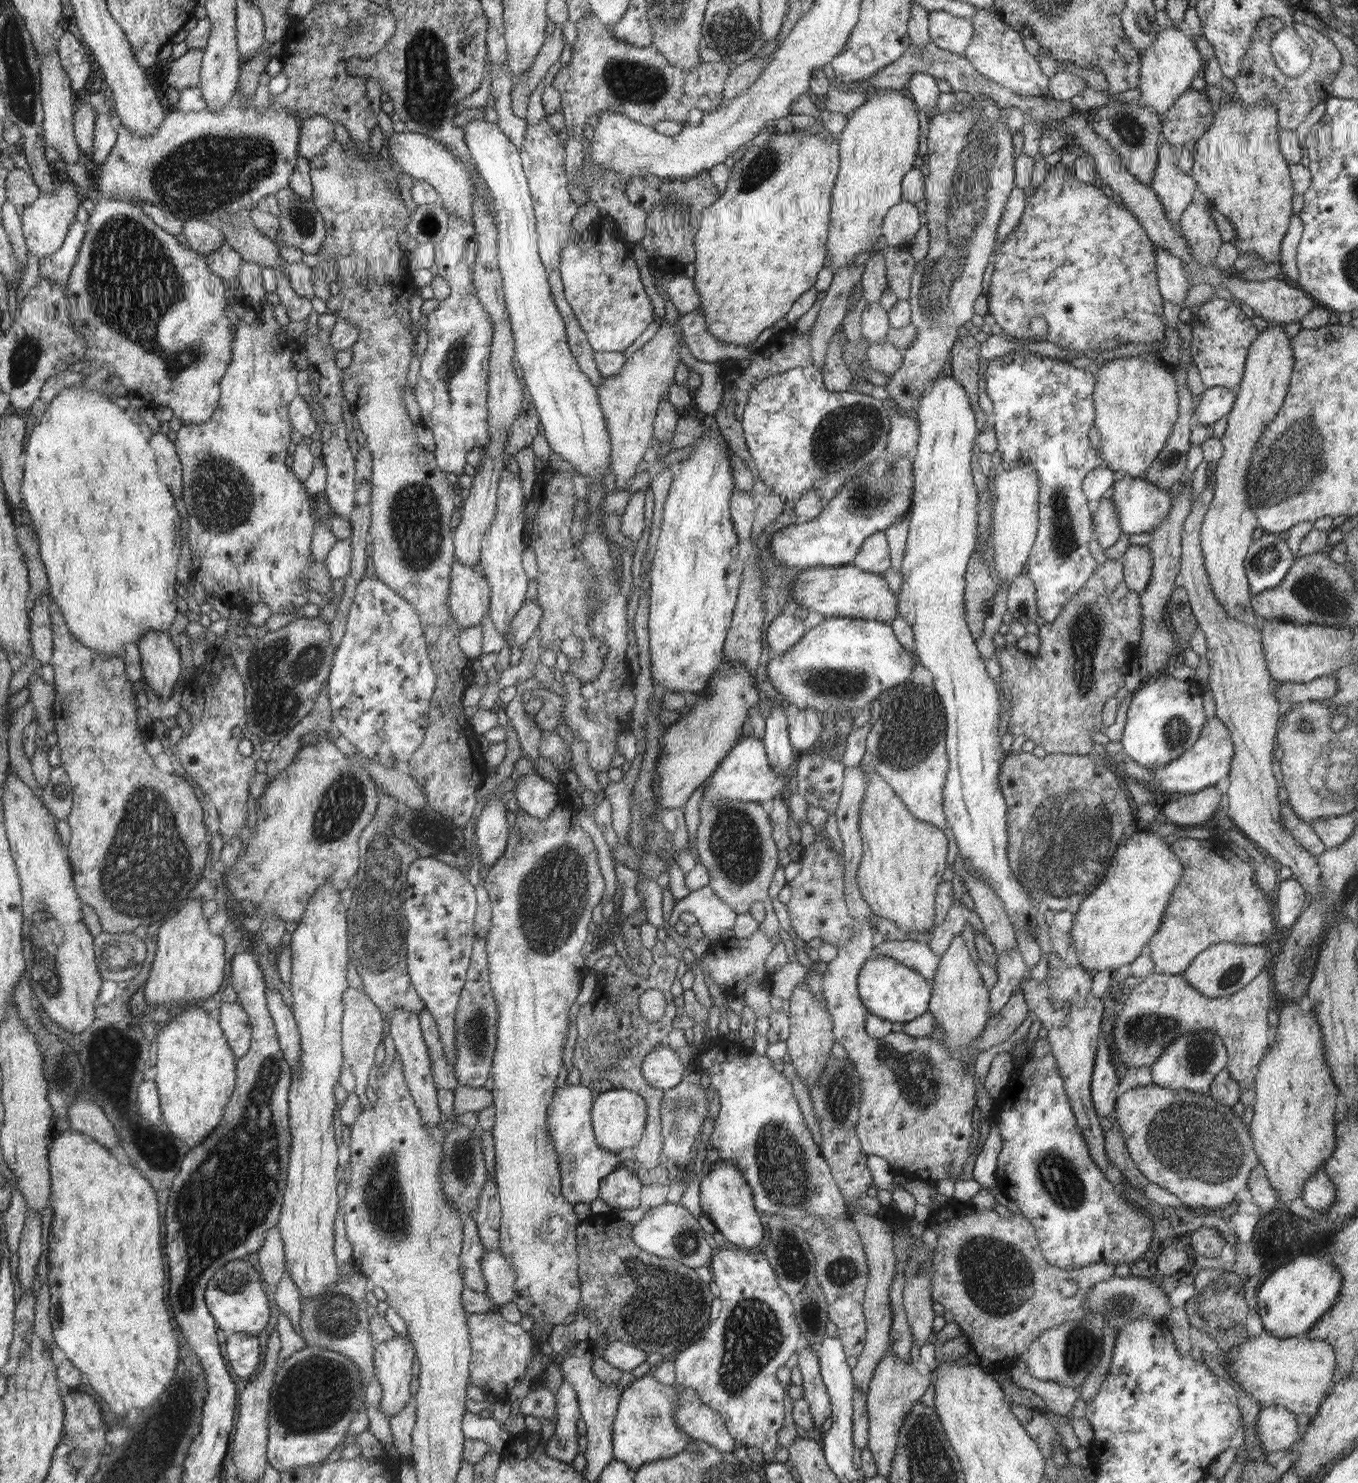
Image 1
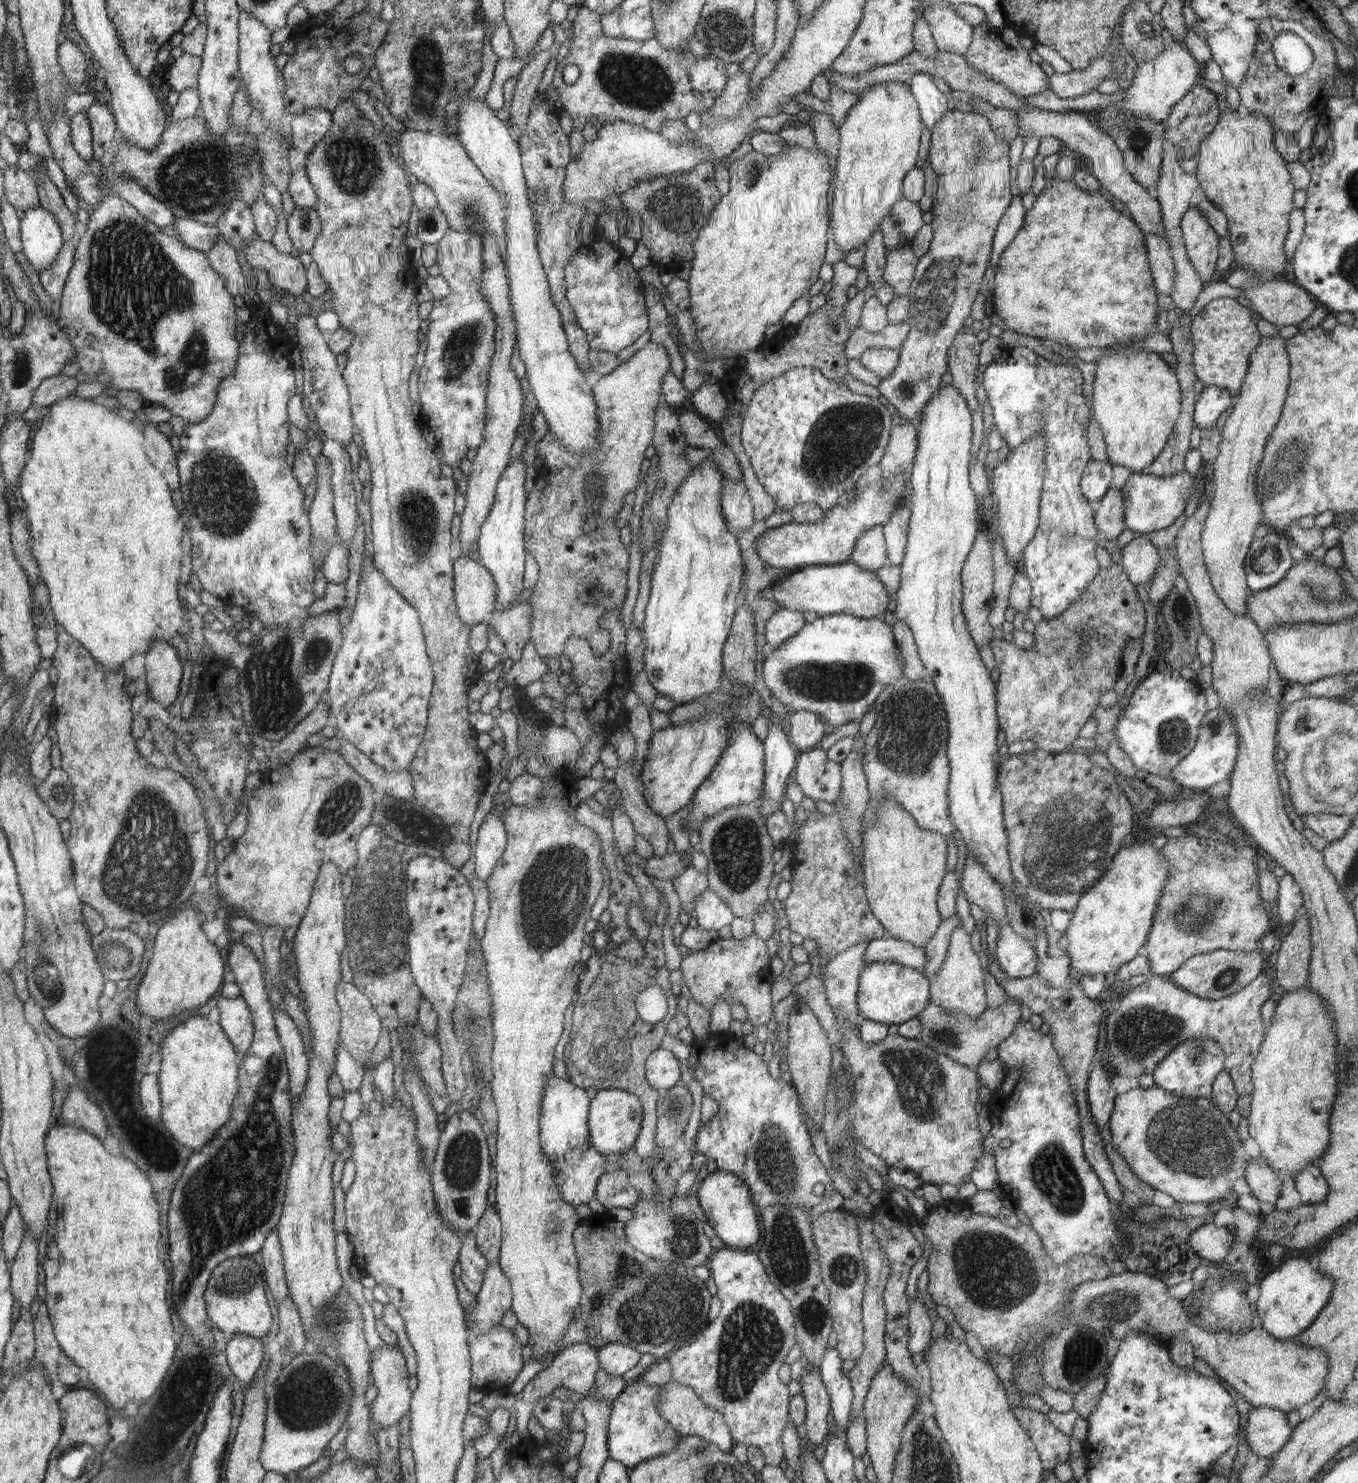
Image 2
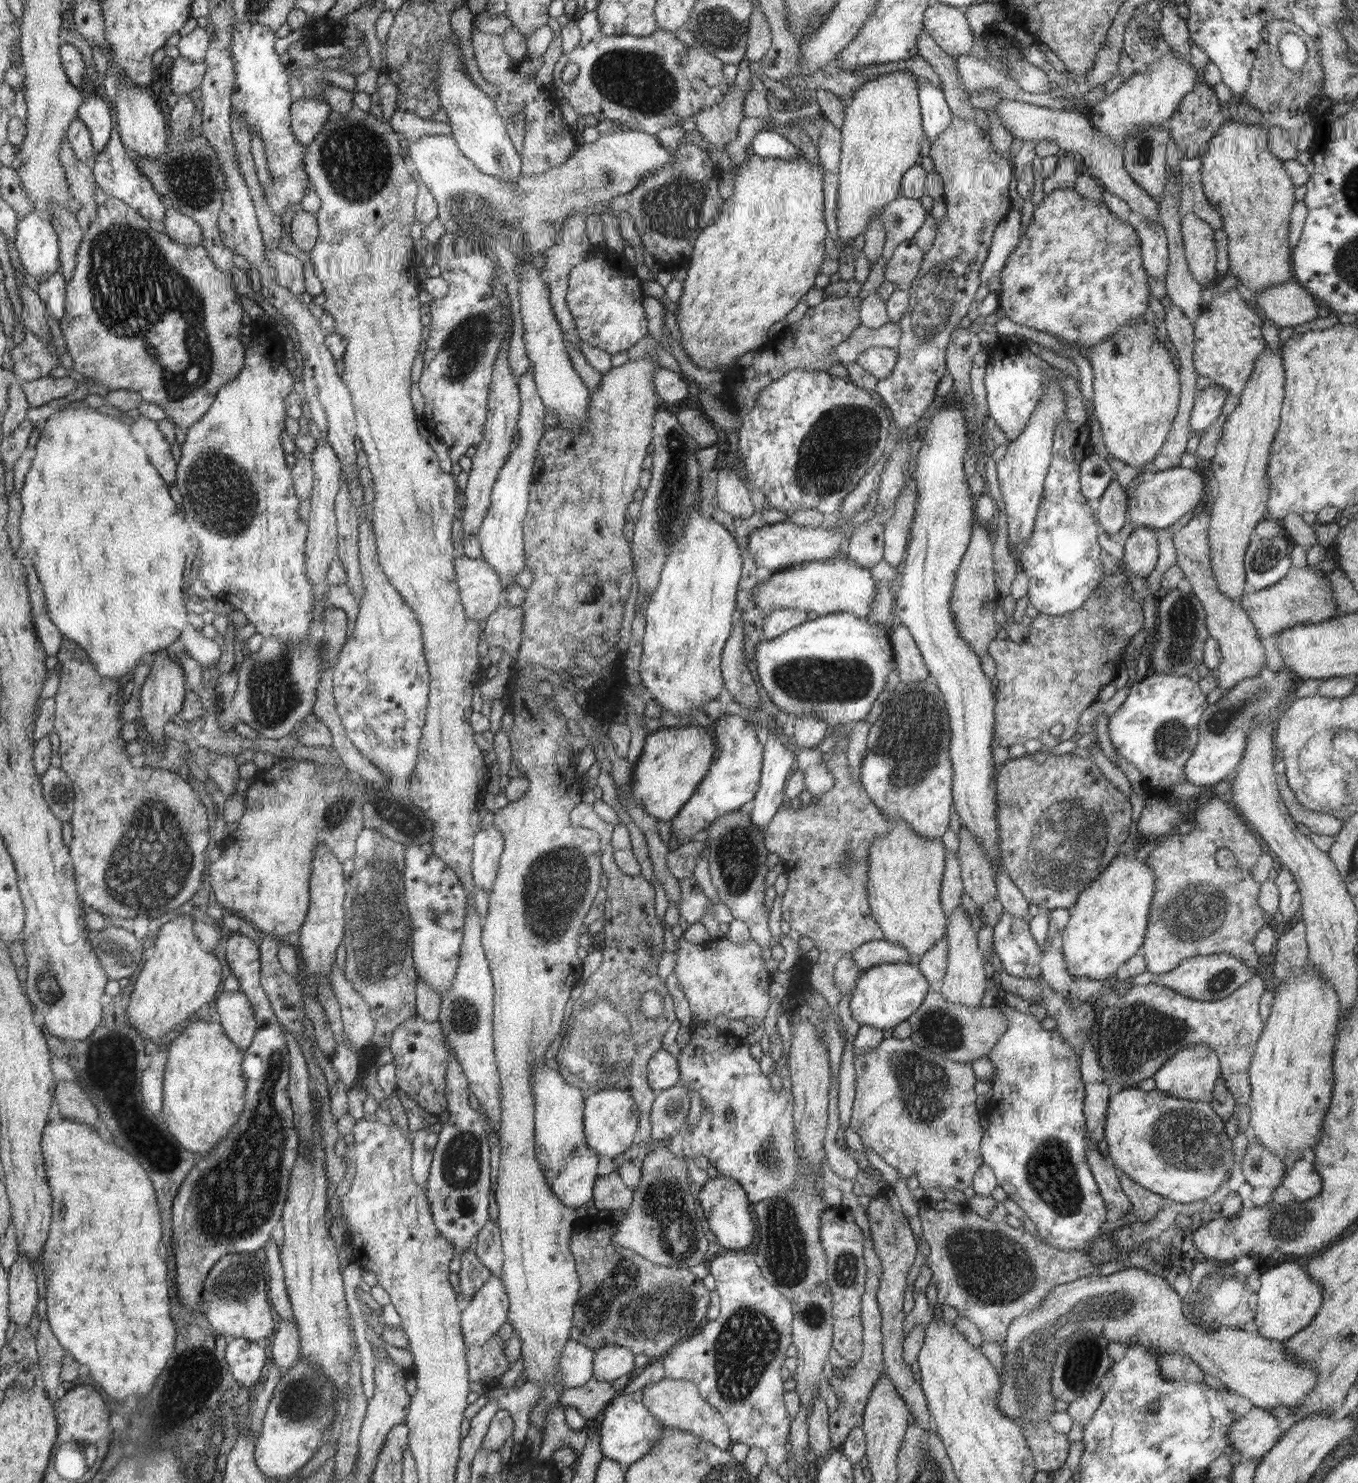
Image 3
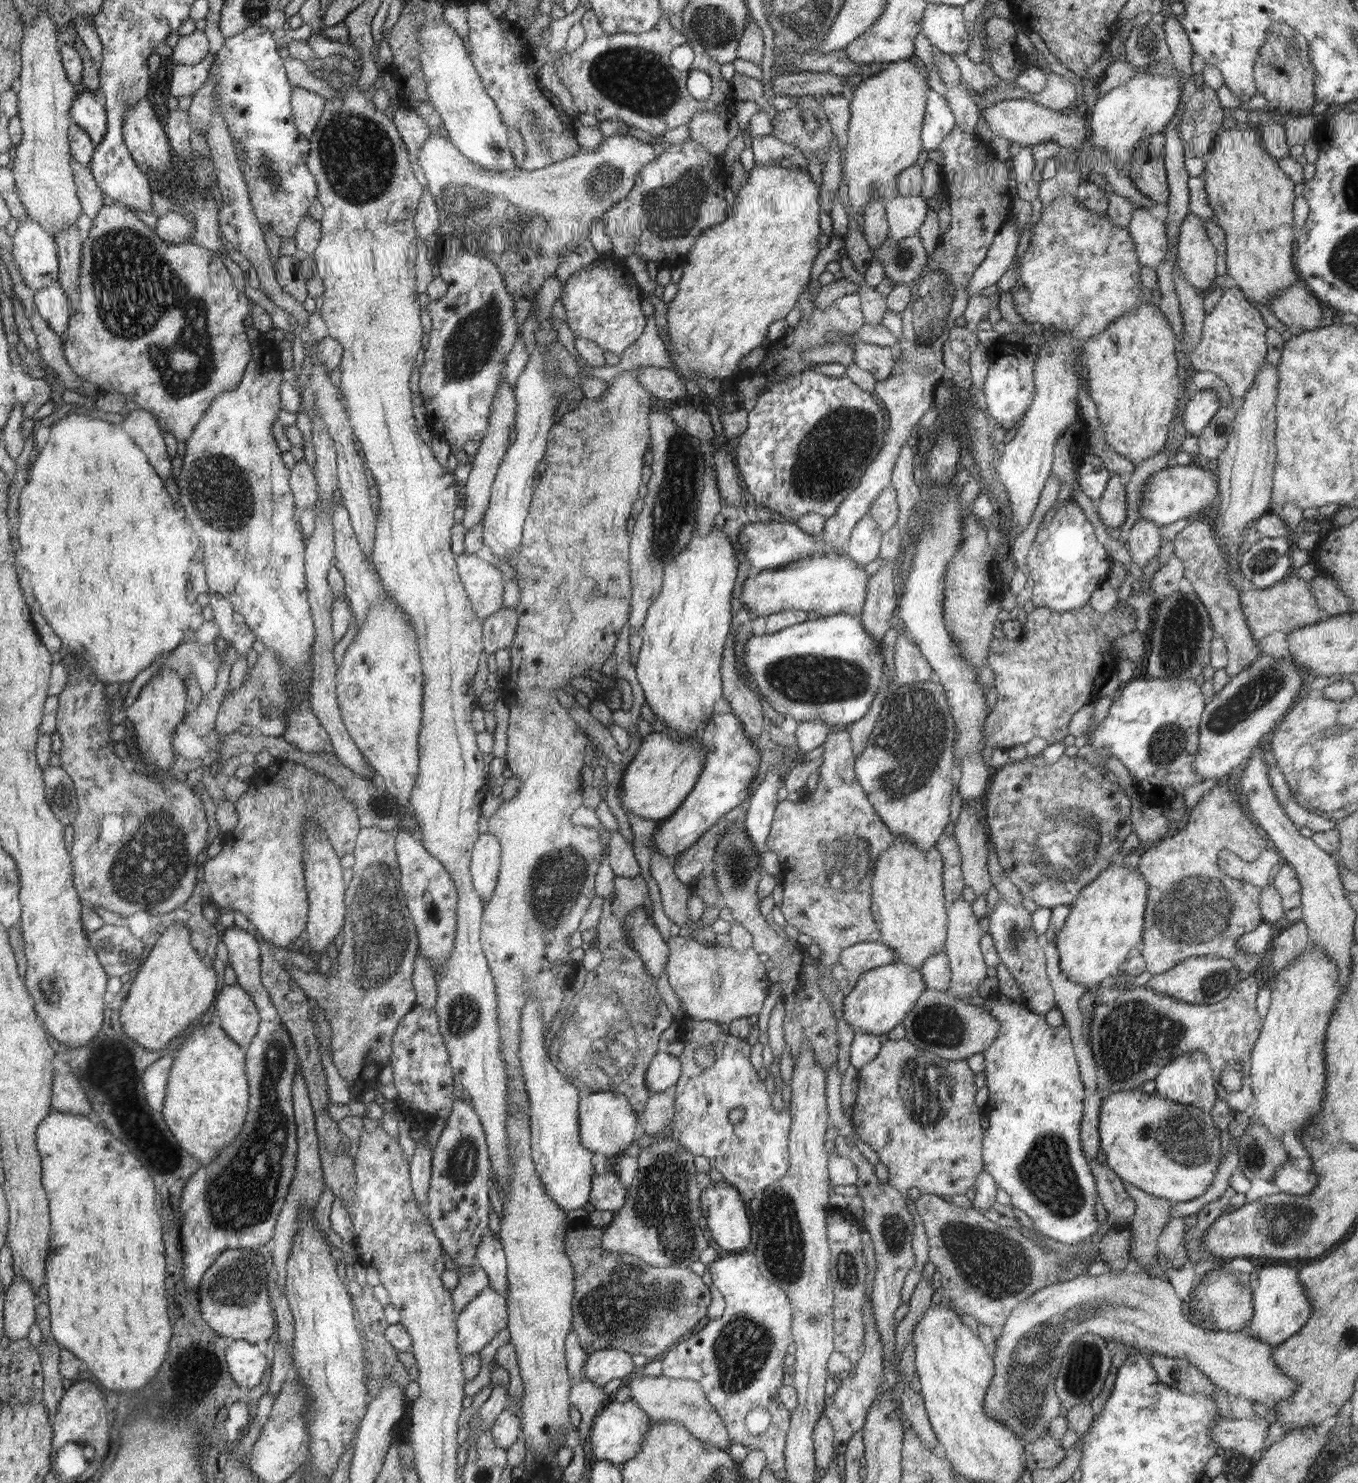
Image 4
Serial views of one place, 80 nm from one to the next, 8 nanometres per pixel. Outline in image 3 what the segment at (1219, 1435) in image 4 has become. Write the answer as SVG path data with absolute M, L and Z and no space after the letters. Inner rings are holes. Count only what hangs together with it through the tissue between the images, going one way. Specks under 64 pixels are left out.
M1122 1268L1108 1276L1088 1275L1071 1283L1061 1284L1050 1289L1039 1309L1034 1309L1026 1316L1022 1315L1012 1321L1006 1333L1006 1342L1001 1349L1004 1353L1003 1370L1000 1377L1001 1387L997 1394L997 1407L1008 1418L1013 1418L1022 1428L1025 1422L1039 1422L1048 1420L1055 1412L1055 1396L1051 1391L1051 1376L1053 1369L1053 1355L1064 1344L1068 1337L1083 1331L1092 1332L1095 1336L1102 1336L1108 1342L1122 1342L1122 1344L1139 1344L1154 1354L1166 1355L1183 1352L1206 1374L1218 1378L1226 1388L1237 1392L1240 1396L1249 1398L1255 1406L1230 1425L1227 1436L1228 1444L1240 1454L1250 1454L1252 1459L1260 1460L1280 1440L1283 1432L1278 1427L1276 1417L1264 1408L1298 1406L1306 1393L1314 1388L1315 1372L1313 1368L1297 1362L1285 1352L1282 1342L1268 1340L1262 1335L1248 1334L1243 1329L1221 1326L1216 1331L1208 1331L1192 1323L1190 1318L1183 1315L1182 1299L1165 1278L1150 1274L1141 1268Z

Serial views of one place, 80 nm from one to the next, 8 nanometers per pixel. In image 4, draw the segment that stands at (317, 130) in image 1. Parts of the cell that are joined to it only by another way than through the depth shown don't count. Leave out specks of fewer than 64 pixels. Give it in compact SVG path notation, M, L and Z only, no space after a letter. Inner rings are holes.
M294 87L291 96L292 119L296 130L310 139L317 130L321 116L325 114L328 102L318 93Z

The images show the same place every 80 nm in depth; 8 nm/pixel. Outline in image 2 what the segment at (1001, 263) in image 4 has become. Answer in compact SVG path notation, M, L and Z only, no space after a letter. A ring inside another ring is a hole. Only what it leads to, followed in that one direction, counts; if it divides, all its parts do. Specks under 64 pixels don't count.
M1017 195L1011 199L1011 203L1002 216L993 238L993 249L989 260L989 266L996 267L999 263L999 257L1002 256L1005 248L1008 248L1022 229L1023 220L1025 219L1026 209L1022 205L1022 195Z

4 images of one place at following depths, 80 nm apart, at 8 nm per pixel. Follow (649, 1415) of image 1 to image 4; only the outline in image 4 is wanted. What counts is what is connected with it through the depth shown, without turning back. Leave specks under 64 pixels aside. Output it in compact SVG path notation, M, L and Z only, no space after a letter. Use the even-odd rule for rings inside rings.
M629 1398L622 1403L611 1399L593 1418L588 1438L589 1456L595 1458L596 1461L607 1460L622 1466L638 1454L652 1426L648 1413L636 1401Z

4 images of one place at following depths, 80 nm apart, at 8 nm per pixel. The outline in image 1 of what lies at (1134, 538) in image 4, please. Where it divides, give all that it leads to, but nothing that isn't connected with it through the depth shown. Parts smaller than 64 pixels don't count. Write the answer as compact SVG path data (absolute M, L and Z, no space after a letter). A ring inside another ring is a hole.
M1130 544L1120 561L1123 563L1126 586L1140 594L1145 590L1152 574L1153 560L1148 544Z

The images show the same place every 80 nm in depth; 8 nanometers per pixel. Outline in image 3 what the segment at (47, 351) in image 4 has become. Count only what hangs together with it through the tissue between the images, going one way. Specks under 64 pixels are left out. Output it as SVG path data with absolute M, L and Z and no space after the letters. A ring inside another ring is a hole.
M24 285L20 287L19 295L23 302L22 320L25 328L38 338L51 338L52 332L45 316L45 306L38 293Z

